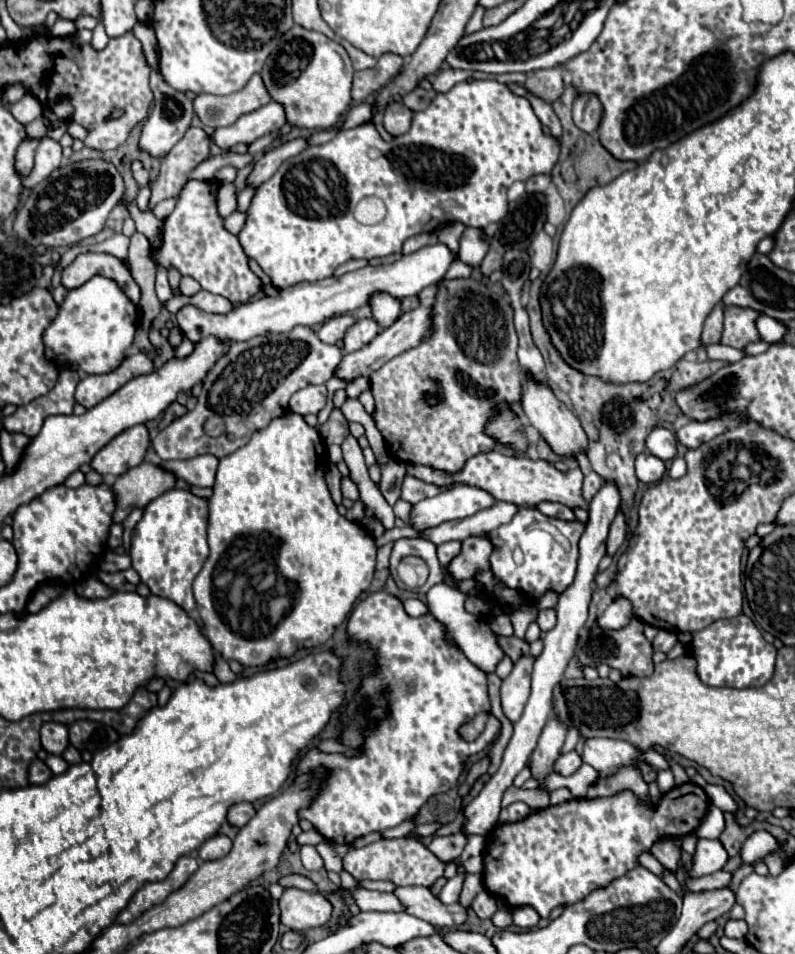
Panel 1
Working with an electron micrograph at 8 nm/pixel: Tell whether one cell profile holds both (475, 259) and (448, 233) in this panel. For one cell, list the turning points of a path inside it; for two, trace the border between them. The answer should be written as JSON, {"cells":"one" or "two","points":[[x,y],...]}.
{"cells":"two","points":[[456,256],[459,253],[459,240],[462,236],[462,233],[466,230],[466,226]]}

